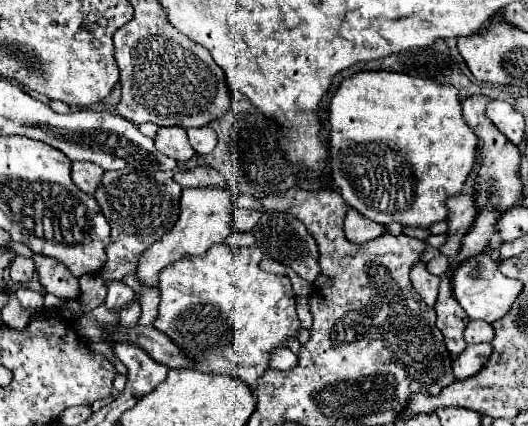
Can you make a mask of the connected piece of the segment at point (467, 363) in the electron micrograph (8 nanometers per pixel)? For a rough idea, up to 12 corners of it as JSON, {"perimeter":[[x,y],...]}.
{"perimeter":[[490,344],[468,346],[452,362],[456,380],[472,378],[492,354]]}

